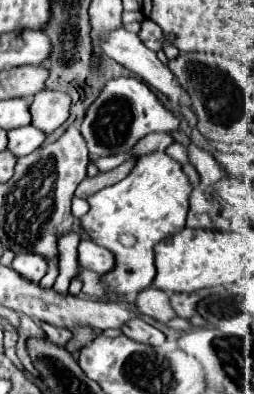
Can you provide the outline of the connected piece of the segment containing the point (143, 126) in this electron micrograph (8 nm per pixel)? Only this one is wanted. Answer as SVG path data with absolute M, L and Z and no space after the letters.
M111 79L101 89L95 103L91 103L81 123L81 135L93 157L129 153L145 135L175 129L179 129L179 119L167 111L151 93L151 89L139 79Z

